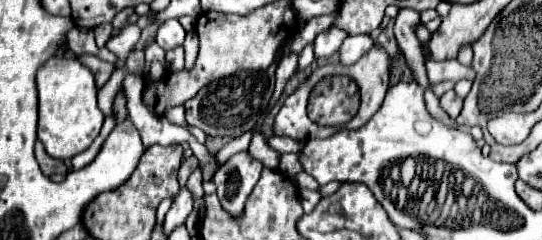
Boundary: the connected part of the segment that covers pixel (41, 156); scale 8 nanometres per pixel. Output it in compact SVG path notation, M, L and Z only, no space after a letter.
M37 141L37 143L35 143L34 154L35 157L37 157L37 163L39 163L41 171L43 171L45 175L53 175L53 173L67 175L67 167L65 167L65 163L63 163L63 161L59 161L59 159L49 157L49 155L45 153L45 149L43 149L43 143L41 143L41 141Z

